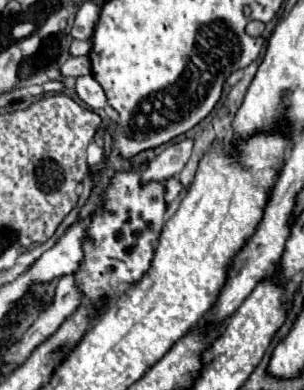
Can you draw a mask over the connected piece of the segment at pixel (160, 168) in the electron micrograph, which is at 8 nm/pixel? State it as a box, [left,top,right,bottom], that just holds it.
[142,139,194,183]

